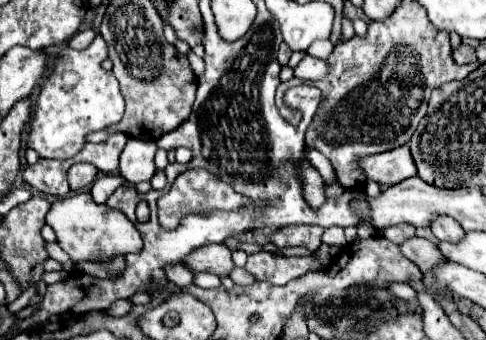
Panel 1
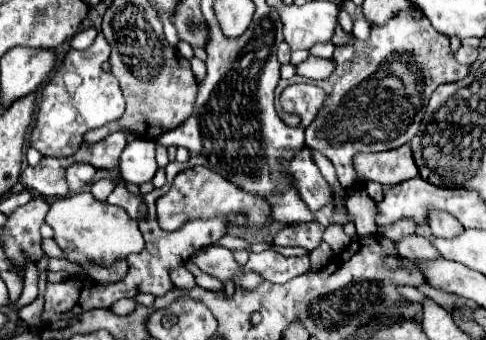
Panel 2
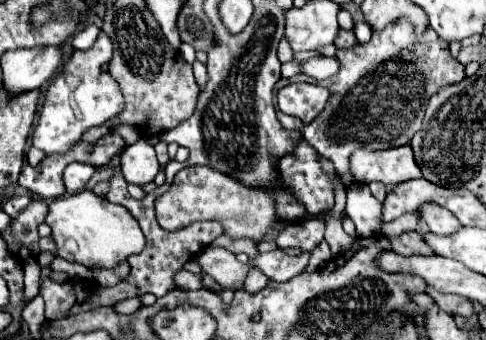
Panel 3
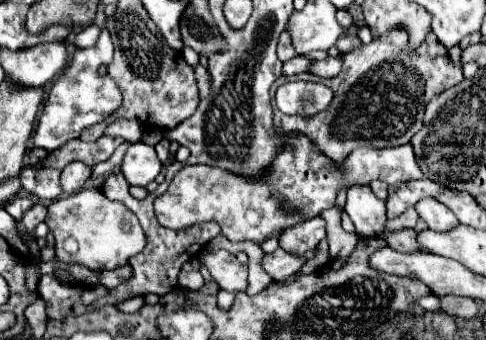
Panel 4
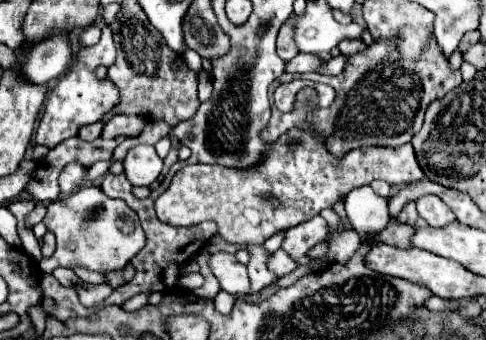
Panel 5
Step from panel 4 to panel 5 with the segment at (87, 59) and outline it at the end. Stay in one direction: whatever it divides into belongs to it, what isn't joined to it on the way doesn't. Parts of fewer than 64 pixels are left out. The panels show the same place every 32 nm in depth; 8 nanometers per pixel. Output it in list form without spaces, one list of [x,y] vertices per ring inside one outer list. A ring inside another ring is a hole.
[[[106,24],[102,26],[102,38],[98,44],[82,48],[78,52],[78,60],[72,66],[72,70],[58,82],[58,86],[52,88],[48,102],[46,102],[46,110],[40,118],[38,130],[36,130],[36,144],[54,148],[56,144],[60,144],[66,138],[72,138],[78,134],[78,128],[84,124],[92,124],[104,118],[104,114],[118,102],[118,90],[110,80],[96,80],[94,76],[94,68],[96,66],[106,66],[110,68],[116,62],[116,46],[114,46],[114,38],[112,38],[112,28]]]

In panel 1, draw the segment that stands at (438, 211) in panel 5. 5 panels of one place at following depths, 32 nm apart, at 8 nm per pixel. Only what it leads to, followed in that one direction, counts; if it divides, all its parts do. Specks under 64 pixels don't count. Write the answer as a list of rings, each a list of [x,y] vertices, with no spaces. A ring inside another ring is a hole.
[[[436,216],[436,220],[432,220],[430,228],[438,240],[456,242],[464,236],[464,228],[460,228],[460,224],[456,224],[456,220],[452,220],[450,216]]]

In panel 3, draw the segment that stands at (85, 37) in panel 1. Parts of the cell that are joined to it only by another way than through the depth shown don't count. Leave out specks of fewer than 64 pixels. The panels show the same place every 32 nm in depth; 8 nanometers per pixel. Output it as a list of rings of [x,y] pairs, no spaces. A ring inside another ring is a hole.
[[[88,24],[86,28],[82,28],[82,30],[74,36],[72,46],[74,46],[76,50],[88,50],[88,48],[92,48],[92,46],[94,46],[94,42],[96,42],[98,34],[100,34],[100,28],[98,28],[98,26],[94,26],[94,24]]]

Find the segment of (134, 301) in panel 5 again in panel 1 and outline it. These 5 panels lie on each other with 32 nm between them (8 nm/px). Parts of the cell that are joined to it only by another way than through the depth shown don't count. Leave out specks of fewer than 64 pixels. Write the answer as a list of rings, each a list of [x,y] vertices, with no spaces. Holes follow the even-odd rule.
[[[118,300],[118,302],[114,302],[106,312],[112,314],[112,316],[124,316],[124,314],[128,314],[130,310],[132,310],[132,302],[130,302],[130,300]]]

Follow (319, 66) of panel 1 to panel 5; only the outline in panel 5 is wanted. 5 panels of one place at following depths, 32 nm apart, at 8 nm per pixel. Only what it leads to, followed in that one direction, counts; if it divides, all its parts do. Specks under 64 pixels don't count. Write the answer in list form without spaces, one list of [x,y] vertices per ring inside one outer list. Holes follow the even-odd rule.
[[[342,54],[336,56],[336,58],[330,58],[330,60],[326,62],[326,66],[324,66],[320,72],[324,72],[324,74],[332,74],[332,76],[334,76],[334,74],[340,74],[340,72],[344,70],[346,60],[348,60],[348,58],[342,56]]]

